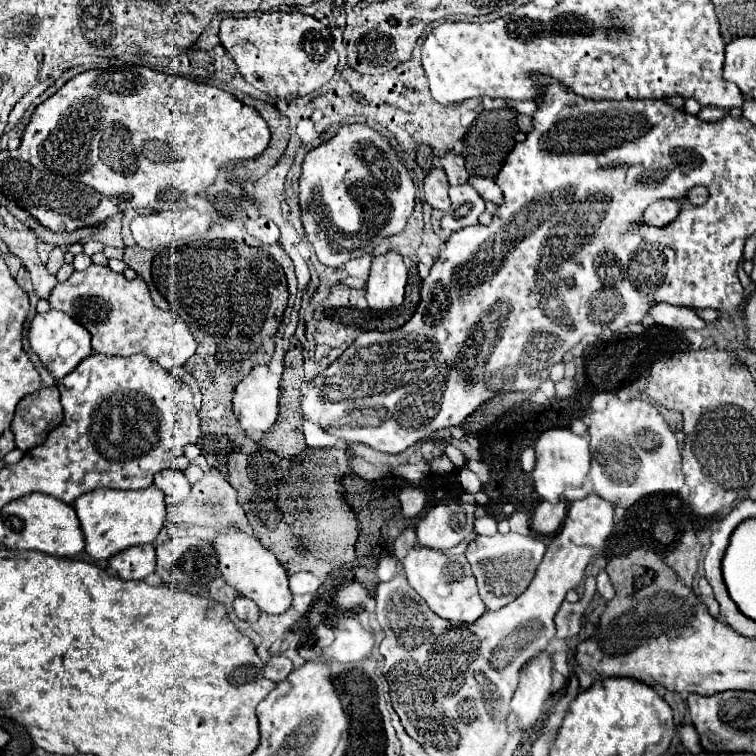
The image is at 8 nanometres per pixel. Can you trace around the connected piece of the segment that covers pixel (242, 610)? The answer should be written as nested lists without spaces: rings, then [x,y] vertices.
[[[236,596],[234,598],[234,612],[240,620],[248,622],[248,624],[254,624],[260,616],[260,608],[256,606],[256,602],[252,602],[250,598],[246,596]]]

